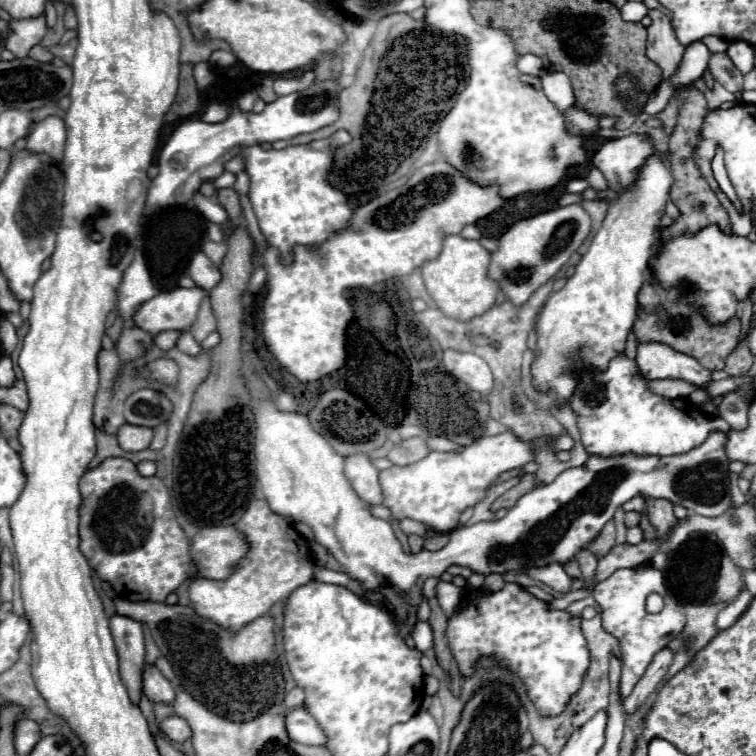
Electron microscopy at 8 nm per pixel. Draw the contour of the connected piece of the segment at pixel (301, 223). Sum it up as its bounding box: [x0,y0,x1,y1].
[237,130,351,262]

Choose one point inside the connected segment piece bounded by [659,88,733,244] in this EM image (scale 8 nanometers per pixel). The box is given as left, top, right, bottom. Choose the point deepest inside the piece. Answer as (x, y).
(699, 207)

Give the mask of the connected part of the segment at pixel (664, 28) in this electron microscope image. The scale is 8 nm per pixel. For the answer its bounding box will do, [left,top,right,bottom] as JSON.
[647,10,685,78]

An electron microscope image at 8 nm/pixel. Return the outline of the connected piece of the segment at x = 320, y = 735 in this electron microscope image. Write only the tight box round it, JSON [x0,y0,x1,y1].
[285,706,327,746]

